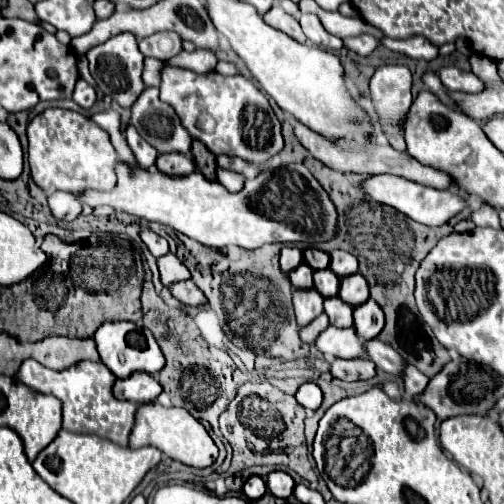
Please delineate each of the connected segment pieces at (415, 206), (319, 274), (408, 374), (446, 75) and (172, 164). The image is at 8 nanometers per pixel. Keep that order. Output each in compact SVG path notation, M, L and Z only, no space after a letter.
M379 174L373 176L365 182L363 190L367 192L367 196L379 204L389 204L393 208L397 208L397 212L403 212L405 216L409 216L411 220L417 220L421 224L429 224L429 226L441 226L445 224L449 218L453 218L455 214L459 214L465 206L467 200L465 196L461 196L459 192L453 190L437 190L431 186L423 186L411 180L405 180L401 176L391 176L391 174Z
M325 268L325 270L315 270L313 272L313 280L315 280L315 288L321 292L321 296L329 298L329 296L337 296L339 294L339 276L331 270L331 268Z
M405 364L403 366L403 372L401 372L401 378L405 382L405 392L407 396L417 396L417 392L425 390L425 384L429 382L429 378L421 372L417 372L417 368L413 368L411 364Z
M455 66L439 71L439 77L448 91L479 92L483 88L481 80L471 71L464 71Z
M179 152L159 154L157 168L161 168L161 172L177 172L179 176L187 176L189 172L197 170L191 154L179 154Z

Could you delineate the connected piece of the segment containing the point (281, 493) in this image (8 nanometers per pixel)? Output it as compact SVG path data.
M275 470L267 476L267 488L277 498L287 498L289 494L293 494L293 486L295 486L295 482L287 472Z

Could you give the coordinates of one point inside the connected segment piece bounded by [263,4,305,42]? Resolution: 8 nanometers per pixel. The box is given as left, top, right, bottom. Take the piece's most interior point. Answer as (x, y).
(277, 17)

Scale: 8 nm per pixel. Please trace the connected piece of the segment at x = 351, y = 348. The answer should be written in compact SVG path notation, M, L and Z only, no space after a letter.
M327 326L315 338L315 346L325 356L335 358L365 358L365 348L361 348L361 338L353 328L335 328Z

